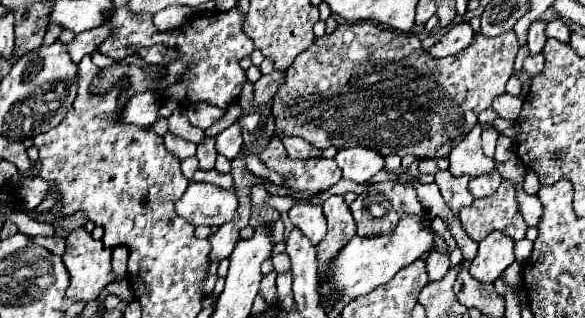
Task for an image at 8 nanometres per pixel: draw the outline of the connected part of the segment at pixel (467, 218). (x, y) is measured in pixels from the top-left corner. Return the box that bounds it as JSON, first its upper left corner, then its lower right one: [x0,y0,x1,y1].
[460,179,526,243]

